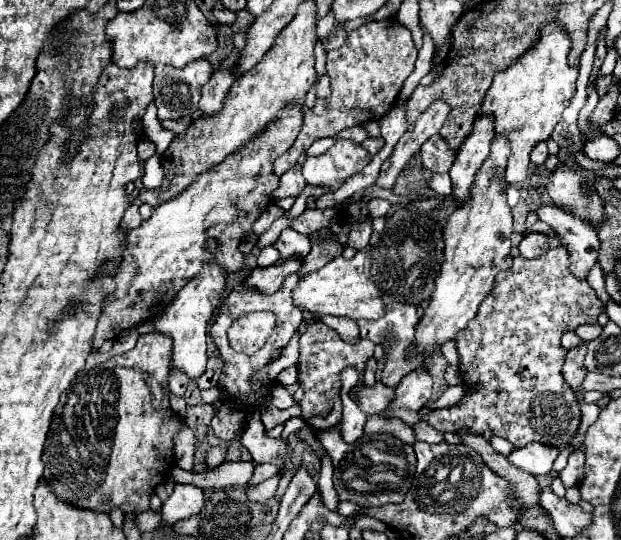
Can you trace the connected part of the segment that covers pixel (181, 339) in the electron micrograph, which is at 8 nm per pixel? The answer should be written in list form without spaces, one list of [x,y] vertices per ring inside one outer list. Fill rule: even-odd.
[[[204,265],[204,269],[200,269],[200,273],[196,273],[196,277],[192,277],[192,281],[188,281],[188,285],[184,285],[184,289],[180,289],[180,293],[174,297],[172,305],[168,305],[168,309],[162,311],[158,321],[154,321],[154,329],[168,333],[174,339],[172,369],[182,369],[192,379],[196,379],[204,373],[206,359],[208,359],[206,331],[214,319],[214,311],[220,307],[222,293],[226,287],[226,277],[228,277],[228,273],[224,273],[224,269],[220,269],[220,265]]]

